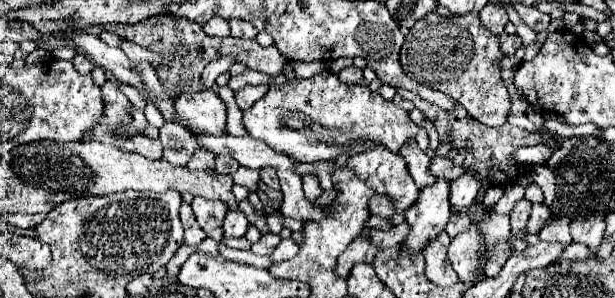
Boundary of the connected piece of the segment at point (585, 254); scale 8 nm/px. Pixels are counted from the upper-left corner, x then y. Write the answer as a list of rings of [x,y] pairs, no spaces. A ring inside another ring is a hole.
[[[572,243],[562,253],[562,255],[556,260],[555,264],[562,260],[582,260],[589,257],[589,250],[586,245]]]

